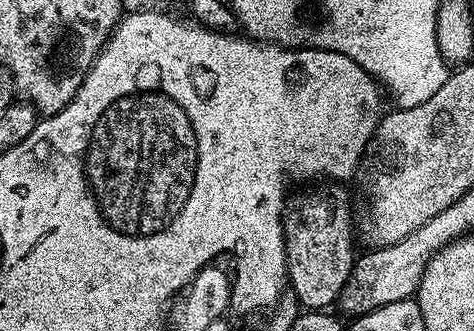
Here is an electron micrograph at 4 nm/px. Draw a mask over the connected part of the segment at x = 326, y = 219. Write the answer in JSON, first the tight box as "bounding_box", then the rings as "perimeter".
{"bounding_box":[284,184,357,311],"perimeter":[[[324,184],[321,190],[312,190],[309,194],[300,194],[287,203],[284,212],[284,251],[288,261],[287,283],[291,293],[295,294],[296,301],[305,311],[327,311],[328,306],[337,301],[350,276],[353,264],[356,263],[357,251],[352,251],[354,242],[354,218],[348,207],[348,190],[344,184]]]}

